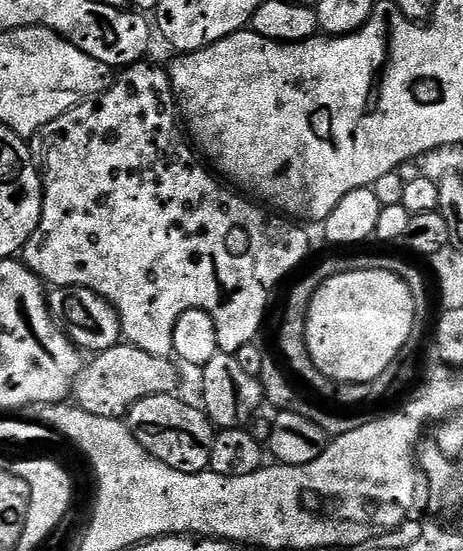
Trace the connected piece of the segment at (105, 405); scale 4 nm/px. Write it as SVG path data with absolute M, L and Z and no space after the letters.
M127 341L93 354L89 359L92 360L89 363L87 360L86 366L78 373L71 398L75 406L86 413L94 413L94 417L123 420L138 401L151 395L173 394L180 383L177 364L171 358L154 357L146 353L146 349L138 349Z

